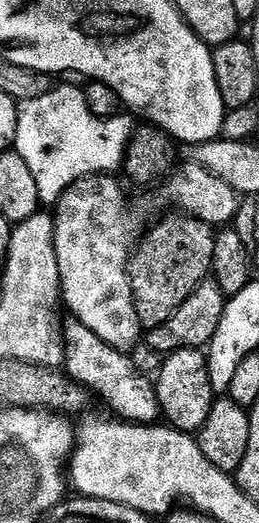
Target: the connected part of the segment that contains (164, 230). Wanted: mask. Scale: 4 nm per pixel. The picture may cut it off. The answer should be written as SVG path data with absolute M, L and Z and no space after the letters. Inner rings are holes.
M174 216L161 222L138 242L129 266L131 290L135 296L139 323L144 330L170 319L173 311L177 311L177 307L181 307L181 303L185 303L185 299L189 299L189 295L193 295L196 287L208 280L212 272L216 230L190 216Z

